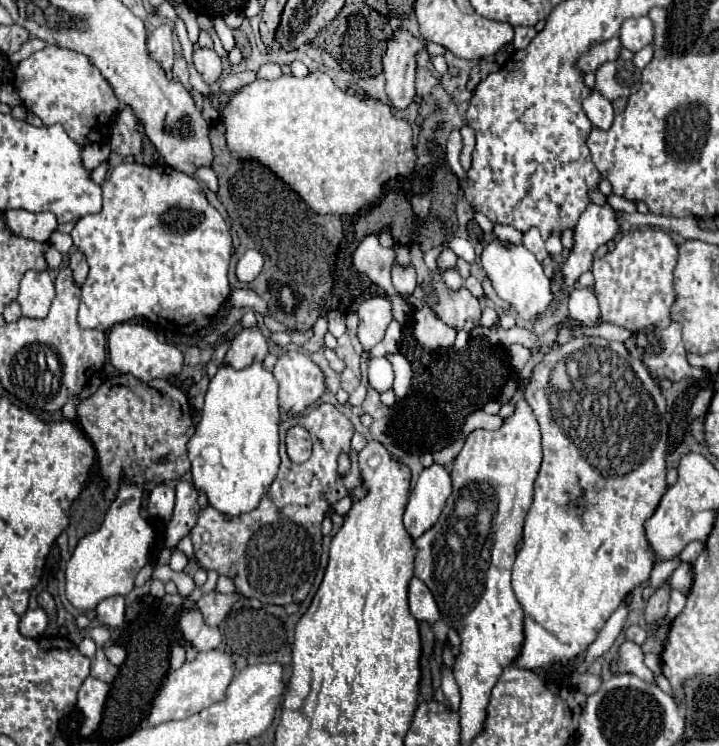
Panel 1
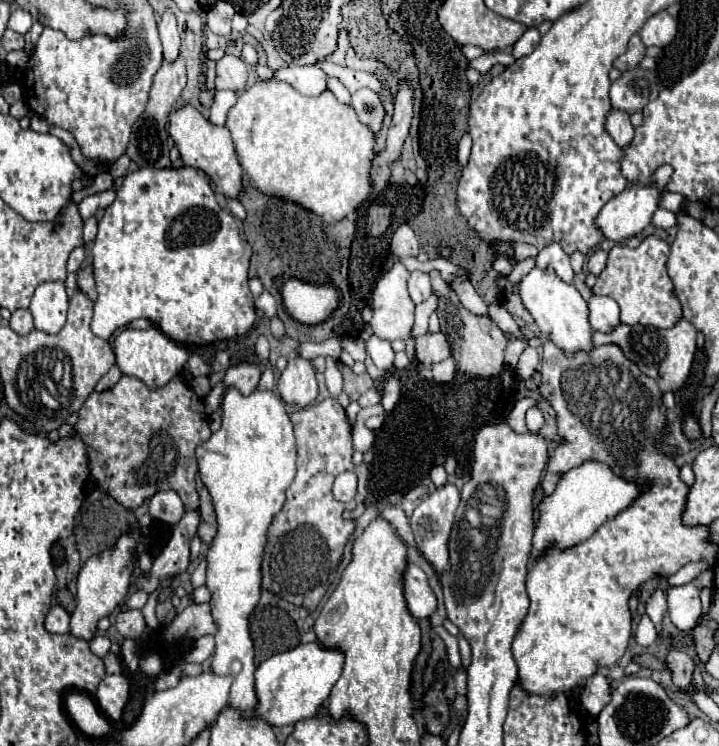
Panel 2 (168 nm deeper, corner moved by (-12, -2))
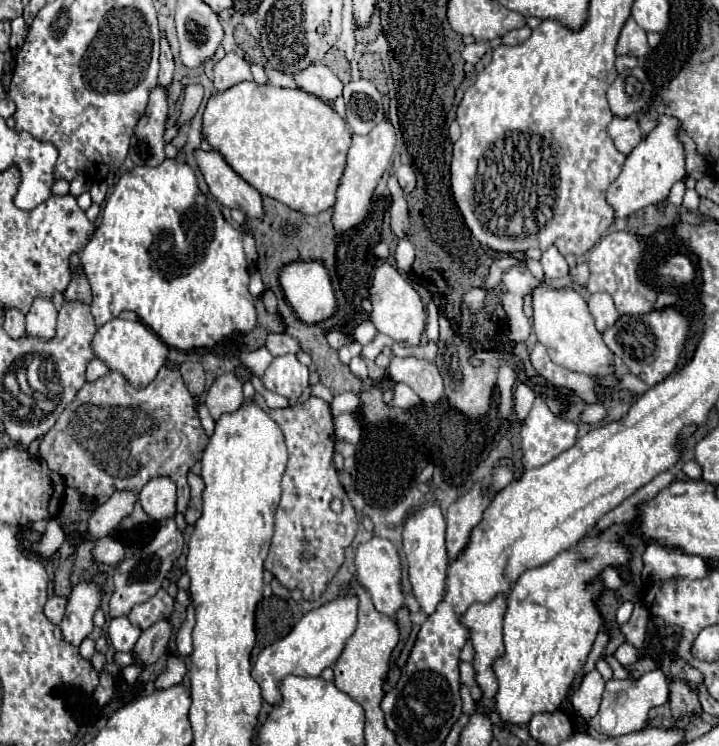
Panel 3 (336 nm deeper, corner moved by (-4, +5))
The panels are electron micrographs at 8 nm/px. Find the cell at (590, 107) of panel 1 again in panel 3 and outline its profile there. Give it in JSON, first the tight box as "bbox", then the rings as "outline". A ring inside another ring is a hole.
{"bbox":[608,116,640,154],"outline":[[[614,116],[612,122],[608,124],[608,134],[614,140],[616,148],[622,154],[630,154],[638,144],[640,144],[640,128],[634,118],[618,118]]]}

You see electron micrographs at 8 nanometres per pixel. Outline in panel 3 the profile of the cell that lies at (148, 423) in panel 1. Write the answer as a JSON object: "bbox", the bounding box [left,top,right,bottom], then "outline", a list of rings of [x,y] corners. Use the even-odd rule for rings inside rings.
{"bbox":[40,366,206,514],"outline":[[[164,366],[158,376],[142,390],[132,388],[118,372],[108,372],[94,382],[86,382],[76,394],[74,402],[66,406],[56,424],[44,436],[40,444],[40,456],[48,462],[52,470],[64,476],[68,486],[80,490],[82,494],[94,498],[100,504],[106,502],[116,490],[128,490],[138,494],[152,478],[168,476],[178,486],[176,510],[184,514],[190,500],[190,486],[186,482],[186,474],[200,460],[204,442],[206,432],[196,412],[196,398],[186,388],[182,374],[174,368]]]}

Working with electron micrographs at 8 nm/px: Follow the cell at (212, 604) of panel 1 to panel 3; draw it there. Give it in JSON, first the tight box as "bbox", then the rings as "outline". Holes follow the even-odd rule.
{"bbox":[134,618,172,666],"outline":[[[162,618],[148,630],[144,630],[140,642],[136,642],[134,646],[134,654],[138,658],[136,664],[138,666],[154,664],[164,654],[164,648],[168,646],[170,638],[172,638],[172,622],[168,618]]]}

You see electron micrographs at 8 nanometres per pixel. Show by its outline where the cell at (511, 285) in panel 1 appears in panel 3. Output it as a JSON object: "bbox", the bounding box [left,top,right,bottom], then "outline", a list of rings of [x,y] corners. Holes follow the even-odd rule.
{"bbox":[532,282,616,374],"outline":[[[540,282],[532,288],[532,308],[534,308],[534,332],[540,344],[546,346],[552,362],[568,370],[586,374],[608,374],[614,372],[616,364],[612,352],[602,342],[602,334],[594,326],[594,318],[588,312],[586,300],[572,288],[552,288]]]}

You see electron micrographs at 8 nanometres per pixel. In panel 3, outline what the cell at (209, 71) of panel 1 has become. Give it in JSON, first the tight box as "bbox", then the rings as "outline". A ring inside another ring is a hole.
{"bbox":[214,52,252,92],"outline":[[[226,52],[226,56],[214,66],[214,88],[224,92],[242,80],[252,80],[248,62],[234,52]]]}

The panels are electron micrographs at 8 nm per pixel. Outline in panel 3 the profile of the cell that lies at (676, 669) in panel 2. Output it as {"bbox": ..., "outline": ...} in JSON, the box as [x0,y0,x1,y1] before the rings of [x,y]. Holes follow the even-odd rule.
{"bbox":[670,680,702,718],"outline":[[[686,680],[670,682],[670,708],[674,718],[686,716],[686,714],[698,714],[702,710],[696,692],[688,686]]]}

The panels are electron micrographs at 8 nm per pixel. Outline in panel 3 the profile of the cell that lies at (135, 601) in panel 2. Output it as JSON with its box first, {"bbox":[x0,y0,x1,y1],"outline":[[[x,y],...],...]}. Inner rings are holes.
{"bbox":[108,616,142,652],"outline":[[[116,616],[108,624],[108,636],[116,652],[130,652],[136,646],[140,634],[142,630],[132,626],[126,616]]]}

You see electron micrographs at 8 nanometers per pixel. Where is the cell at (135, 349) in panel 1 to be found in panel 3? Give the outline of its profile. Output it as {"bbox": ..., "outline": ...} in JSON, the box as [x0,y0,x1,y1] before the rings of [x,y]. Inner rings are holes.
{"bbox":[92,318,168,390],"outline":[[[114,318],[106,322],[104,326],[98,328],[92,340],[92,348],[94,348],[96,358],[104,360],[110,366],[110,370],[124,374],[124,378],[138,390],[148,386],[156,378],[158,370],[164,366],[166,356],[168,356],[168,346],[140,320],[130,322],[130,320]]]}

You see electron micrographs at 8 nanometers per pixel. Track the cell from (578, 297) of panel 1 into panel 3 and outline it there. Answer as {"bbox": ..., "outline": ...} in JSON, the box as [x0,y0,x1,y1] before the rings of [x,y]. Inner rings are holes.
{"bbox":[588,292,618,332],"outline":[[[606,292],[592,294],[590,300],[588,300],[588,308],[590,308],[590,314],[594,316],[596,328],[600,332],[610,328],[618,320],[618,312],[616,312],[616,306],[614,306],[614,300]]]}

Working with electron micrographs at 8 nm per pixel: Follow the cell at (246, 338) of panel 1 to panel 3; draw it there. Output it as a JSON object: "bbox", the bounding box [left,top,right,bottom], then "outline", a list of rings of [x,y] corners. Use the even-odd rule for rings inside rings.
{"bbox":[206,372,242,420],"outline":[[[232,372],[218,376],[206,394],[206,406],[214,420],[218,420],[224,412],[234,412],[242,402],[242,382]]]}

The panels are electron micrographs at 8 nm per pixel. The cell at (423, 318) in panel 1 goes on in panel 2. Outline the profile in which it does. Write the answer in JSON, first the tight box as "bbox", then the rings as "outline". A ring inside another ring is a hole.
{"bbox":[416,333,450,365],"outline":[[[426,333],[416,339],[416,359],[418,363],[430,365],[450,357],[450,345],[444,333]]]}

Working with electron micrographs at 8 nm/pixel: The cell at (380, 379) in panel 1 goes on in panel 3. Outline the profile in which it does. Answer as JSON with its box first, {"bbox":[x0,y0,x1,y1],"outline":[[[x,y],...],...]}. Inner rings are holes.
{"bbox":[354,320,378,346],"outline":[[[366,320],[366,322],[362,322],[362,324],[358,324],[358,328],[354,330],[354,340],[356,340],[356,342],[360,342],[360,344],[364,346],[364,344],[368,344],[368,342],[372,342],[376,334],[378,334],[378,330],[376,330],[376,326],[374,326],[374,324],[370,322],[370,320]]]}

